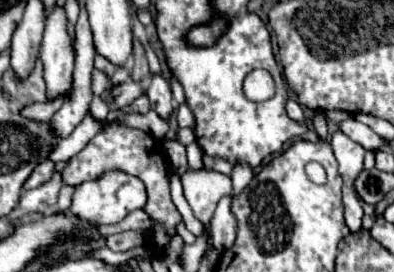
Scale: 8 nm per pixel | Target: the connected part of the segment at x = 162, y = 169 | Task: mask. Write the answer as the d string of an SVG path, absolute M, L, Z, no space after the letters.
M107 124L105 130L101 130L95 138L91 138L89 144L69 160L69 166L61 174L63 174L65 184L77 186L81 182L99 178L107 170L125 170L127 174L133 174L145 182L147 196L149 196L145 212L151 214L151 218L155 218L159 222L159 226L155 226L151 230L147 248L153 254L161 254L163 248L167 246L169 238L175 234L175 224L181 222L181 214L177 212L177 208L173 206L171 196L169 196L169 176L167 176L169 168L167 168L159 140L155 140L151 134L147 134L143 130L127 128L121 124Z

